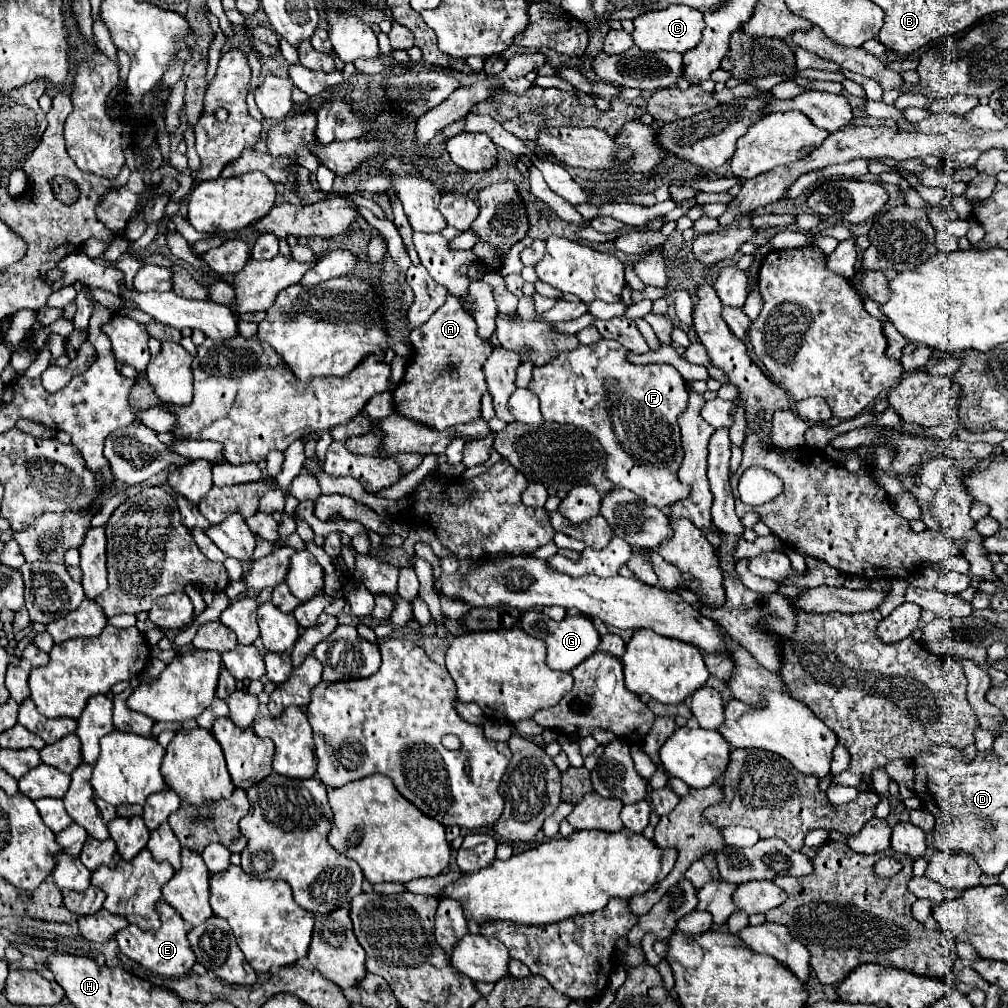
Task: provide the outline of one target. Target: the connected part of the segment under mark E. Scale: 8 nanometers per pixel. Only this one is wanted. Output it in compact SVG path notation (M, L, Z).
M163 900L157 902L157 912L161 916L161 928L159 930L143 932L131 924L131 926L119 930L115 934L115 940L121 948L121 952L125 956L129 956L131 960L139 962L143 968L149 968L149 970L159 972L161 976L169 976L169 978L185 976L191 970L191 966L195 964L195 956L193 956L193 952L189 948L189 940L187 940L187 926L185 926L183 918L179 916L179 912L173 910L173 906L169 906Z

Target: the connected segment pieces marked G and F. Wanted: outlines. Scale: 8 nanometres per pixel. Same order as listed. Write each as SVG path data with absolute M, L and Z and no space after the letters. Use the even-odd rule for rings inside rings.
M527 610L521 616L521 628L527 634L545 640L545 644L547 644L547 666L553 670L571 672L575 666L579 666L583 660L587 660L591 654L595 654L599 650L599 644L601 644L601 634L593 626L591 618L587 618L583 614L565 616L561 622L555 622L555 620L549 620L549 616L545 616L541 612Z
M599 340L591 346L575 348L573 352L565 352L547 364L545 368L533 368L533 378L529 388L537 394L541 402L541 412L545 420L553 420L559 424L573 424L577 428L585 428L607 452L605 476L617 486L631 490L645 504L655 508L669 508L677 500L689 496L689 486L681 484L677 478L677 470L683 462L681 436L677 426L677 416L685 410L687 404L687 388L685 380L671 364L645 364L637 366L627 362L627 350L621 348L615 340Z

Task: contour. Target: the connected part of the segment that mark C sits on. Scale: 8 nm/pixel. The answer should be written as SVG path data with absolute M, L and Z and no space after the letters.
M673 4L665 10L653 10L653 12L645 12L643 16L637 16L633 20L635 24L635 32L633 32L633 40L639 48L649 50L649 52L659 52L659 50L675 50L675 52L687 52L691 48L695 48L701 40L701 30L703 30L703 12L683 6L683 4Z

